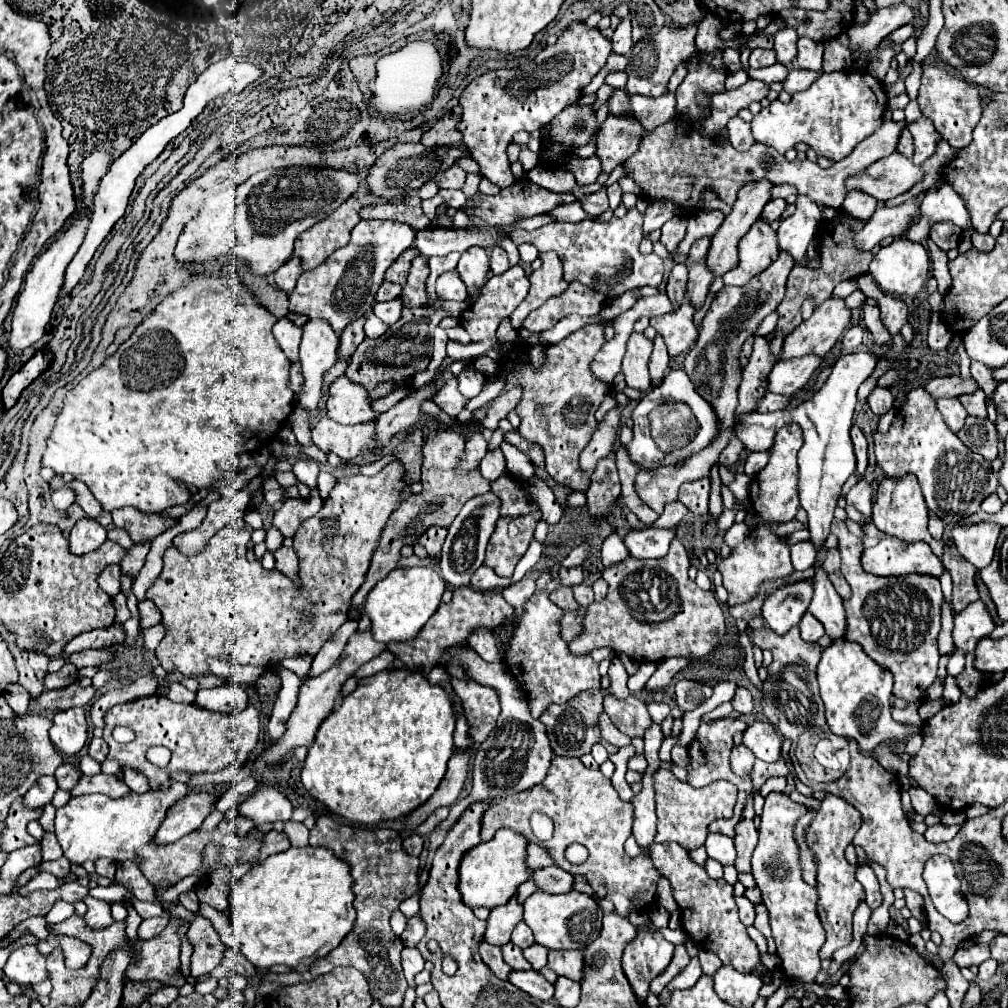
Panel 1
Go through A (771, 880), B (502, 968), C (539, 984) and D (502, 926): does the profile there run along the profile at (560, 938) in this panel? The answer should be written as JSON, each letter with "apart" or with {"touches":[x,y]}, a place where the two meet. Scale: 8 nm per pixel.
{"A":"apart","B":"apart","C":"apart","D":{"touches":[522,912]}}

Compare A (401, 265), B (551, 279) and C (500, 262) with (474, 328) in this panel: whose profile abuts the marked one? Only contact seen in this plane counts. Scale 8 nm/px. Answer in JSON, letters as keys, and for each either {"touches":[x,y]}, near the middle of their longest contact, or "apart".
{"A":"apart","B":{"touches":[525,298]},"C":{"touches":[501,273]}}

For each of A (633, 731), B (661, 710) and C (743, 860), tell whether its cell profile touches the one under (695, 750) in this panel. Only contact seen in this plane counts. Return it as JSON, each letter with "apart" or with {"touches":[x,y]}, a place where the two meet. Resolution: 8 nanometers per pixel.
{"A":"apart","B":"apart","C":{"touches":[742,817]}}

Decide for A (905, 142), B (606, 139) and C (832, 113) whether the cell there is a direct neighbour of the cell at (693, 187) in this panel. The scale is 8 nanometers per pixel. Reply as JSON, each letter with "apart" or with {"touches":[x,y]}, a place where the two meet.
{"A":{"touches":[898,138]},"B":{"touches":[635,150]},"C":{"touches":[859,143]}}

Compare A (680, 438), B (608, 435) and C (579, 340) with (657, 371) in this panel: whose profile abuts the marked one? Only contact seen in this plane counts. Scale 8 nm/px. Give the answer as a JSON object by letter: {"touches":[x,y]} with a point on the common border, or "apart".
{"A":{"touches":[662,381]},"B":"apart","C":"apart"}

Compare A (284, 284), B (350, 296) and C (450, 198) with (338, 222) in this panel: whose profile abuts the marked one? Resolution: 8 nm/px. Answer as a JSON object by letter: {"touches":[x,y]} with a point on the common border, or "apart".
{"A":{"touches":[299,262]},"B":{"touches":[336,249]},"C":"apart"}

